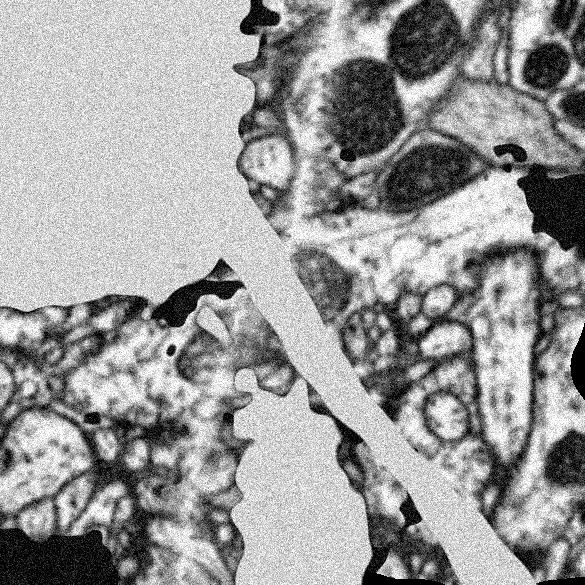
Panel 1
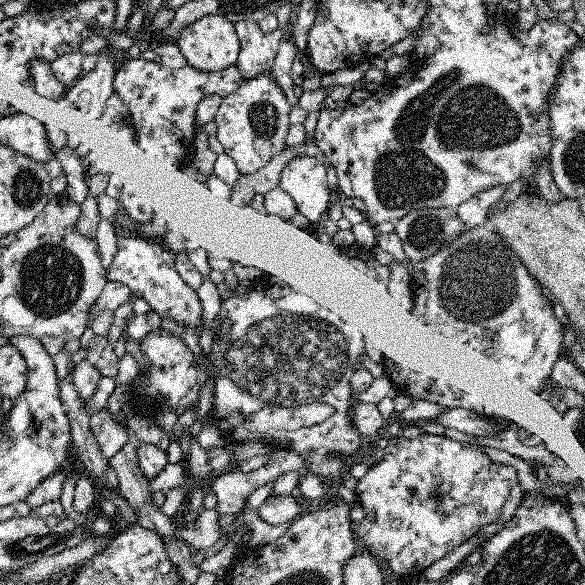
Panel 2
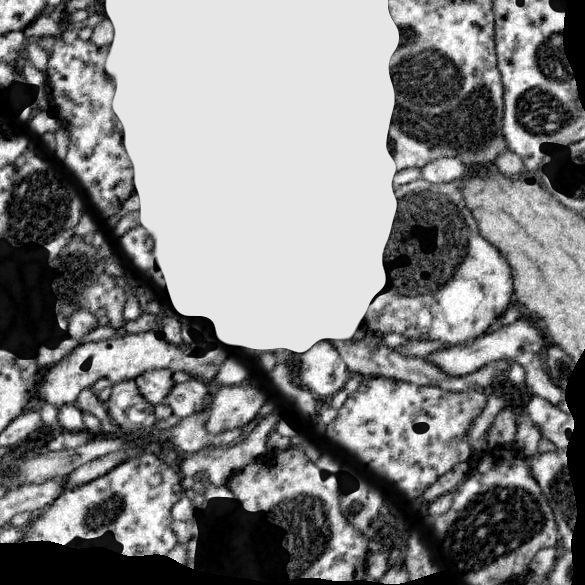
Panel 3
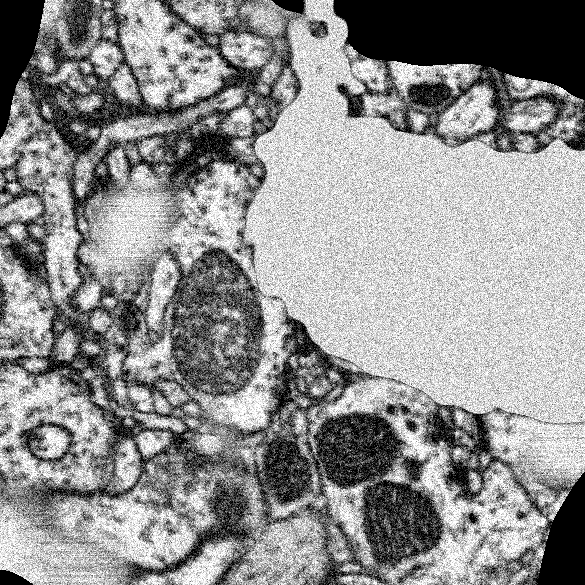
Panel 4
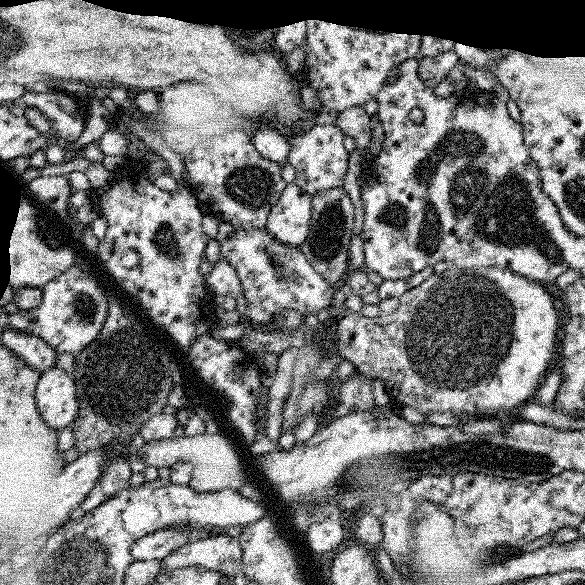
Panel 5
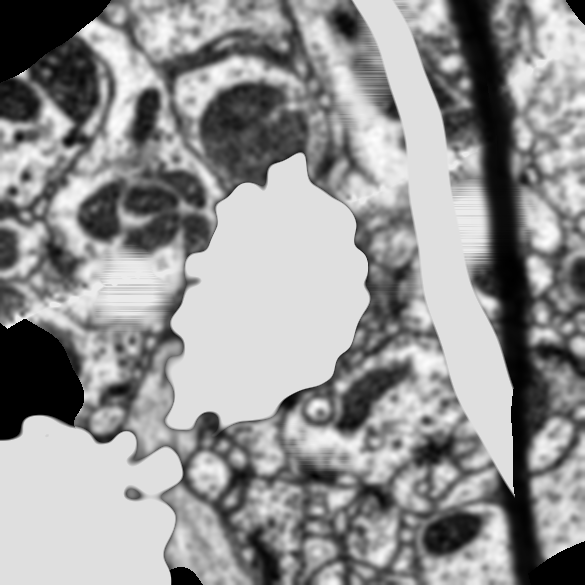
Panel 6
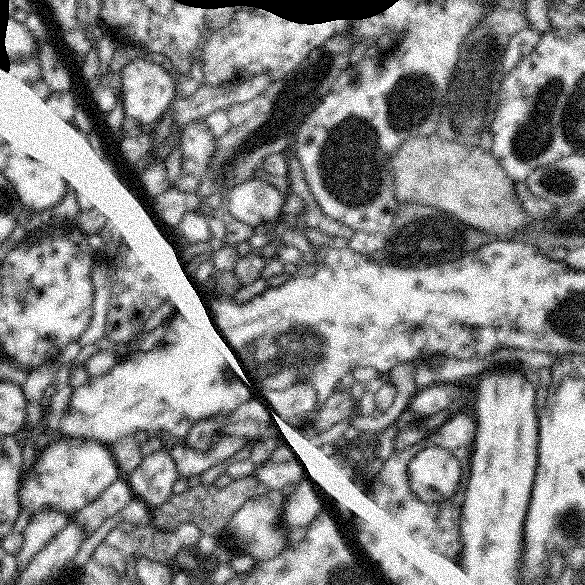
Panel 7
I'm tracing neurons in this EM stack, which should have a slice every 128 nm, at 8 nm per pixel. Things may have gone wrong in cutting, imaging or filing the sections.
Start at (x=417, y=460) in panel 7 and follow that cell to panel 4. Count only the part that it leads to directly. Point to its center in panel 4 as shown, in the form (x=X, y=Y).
(x=47, y=443)

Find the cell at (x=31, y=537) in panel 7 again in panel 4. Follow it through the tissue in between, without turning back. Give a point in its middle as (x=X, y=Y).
(x=104, y=58)

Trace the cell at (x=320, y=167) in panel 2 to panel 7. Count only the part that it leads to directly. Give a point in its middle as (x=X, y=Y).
(x=254, y=202)

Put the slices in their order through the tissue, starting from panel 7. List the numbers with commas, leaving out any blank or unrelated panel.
7, 1, 4, 2, 3, 5, 6

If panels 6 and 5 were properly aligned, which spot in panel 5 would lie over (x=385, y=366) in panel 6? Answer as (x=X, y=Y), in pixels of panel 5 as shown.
(x=191, y=305)

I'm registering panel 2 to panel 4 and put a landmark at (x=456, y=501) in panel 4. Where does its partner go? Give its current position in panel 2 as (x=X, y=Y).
(x=430, y=69)

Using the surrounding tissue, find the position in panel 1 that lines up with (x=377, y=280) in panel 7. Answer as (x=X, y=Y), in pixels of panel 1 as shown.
(x=378, y=220)

